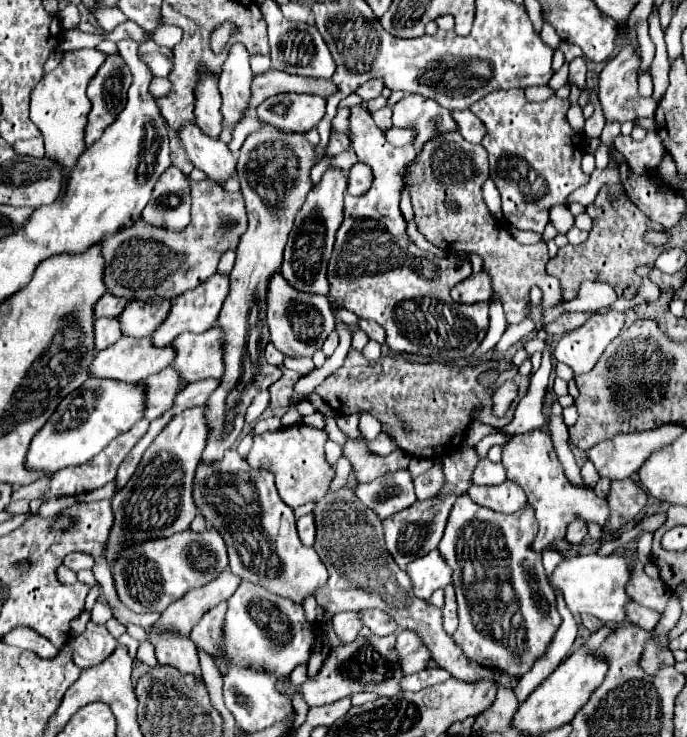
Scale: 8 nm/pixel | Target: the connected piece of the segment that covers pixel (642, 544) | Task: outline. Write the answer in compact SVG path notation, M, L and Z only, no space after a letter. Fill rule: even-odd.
M643 533L637 543L637 553L643 563L651 561L651 539L653 539L653 533Z

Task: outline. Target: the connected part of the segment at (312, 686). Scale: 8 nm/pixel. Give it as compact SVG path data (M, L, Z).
M369 635L369 637L357 637L355 641L345 643L345 645L333 647L327 659L323 661L319 673L315 677L307 677L307 681L299 689L293 689L289 677L279 679L275 687L287 699L293 699L295 693L299 693L305 699L305 703L313 707L313 705L329 705L333 701L339 701L359 691L379 689L379 695L393 697L399 693L401 677L403 673L399 673L399 661L395 661L395 635L387 635L387 637Z

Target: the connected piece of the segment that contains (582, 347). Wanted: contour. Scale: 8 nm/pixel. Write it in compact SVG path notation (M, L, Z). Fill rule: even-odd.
M609 309L607 313L595 313L581 327L563 335L553 351L557 361L563 361L573 369L575 375L591 371L605 347L619 335L625 325L621 311Z

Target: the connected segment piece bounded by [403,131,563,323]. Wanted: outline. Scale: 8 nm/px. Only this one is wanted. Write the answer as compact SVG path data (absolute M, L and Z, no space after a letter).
M459 131L439 133L429 139L419 157L411 161L403 177L407 179L407 191L415 211L415 223L419 233L435 247L453 253L475 253L483 259L483 267L491 277L493 293L501 299L507 323L519 323L525 315L531 285L541 287L543 307L555 307L563 303L563 291L559 279L545 271L549 261L547 245L521 245L511 233L489 213L481 187L489 177L487 151L481 145L473 145L461 137Z

